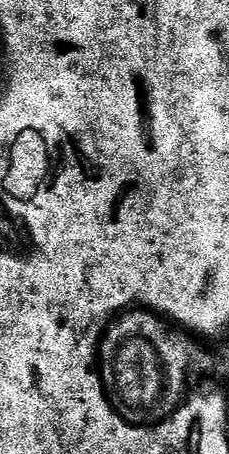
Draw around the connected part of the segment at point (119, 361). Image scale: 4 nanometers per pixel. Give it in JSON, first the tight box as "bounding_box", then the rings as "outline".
{"bounding_box":[99,308,213,426],"outline":[[[140,308],[122,313],[109,329],[104,331],[99,343],[101,378],[105,381],[105,393],[108,394],[114,410],[135,426],[152,426],[170,418],[190,393],[189,373],[196,366],[201,370],[209,370],[213,366],[212,356],[204,354],[192,340],[194,341],[184,329],[174,328],[160,314]]]}

